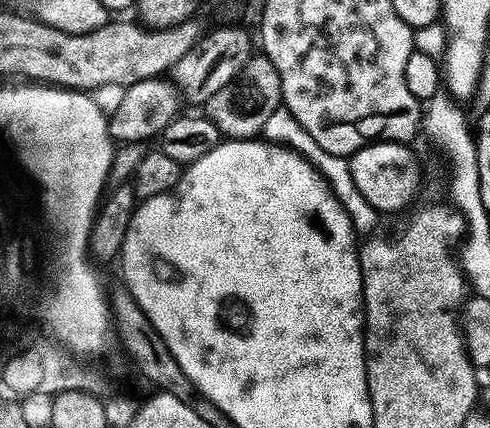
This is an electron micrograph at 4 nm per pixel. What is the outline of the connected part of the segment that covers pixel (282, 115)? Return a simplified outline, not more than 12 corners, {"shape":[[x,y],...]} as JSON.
{"shape":[[284,108],[264,141],[294,150],[321,174],[354,231],[376,231],[379,212],[355,188],[349,158],[323,152]]}

